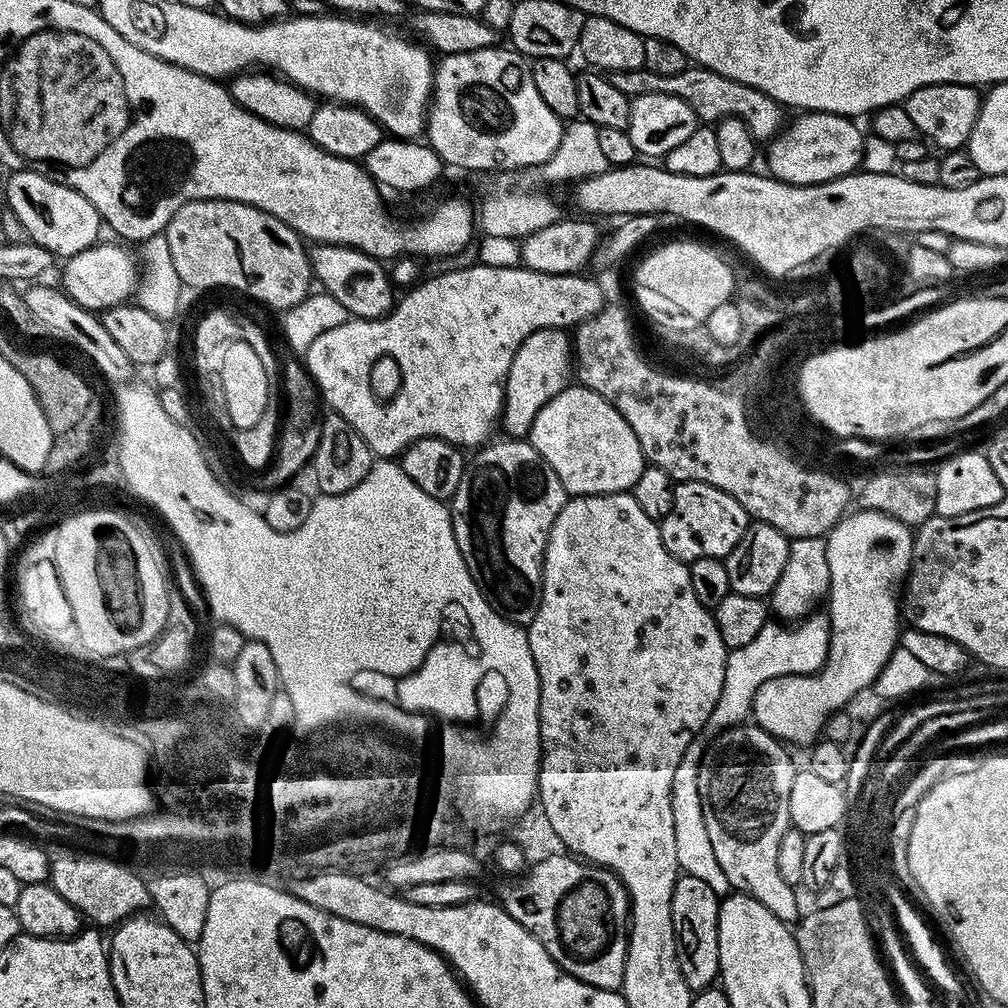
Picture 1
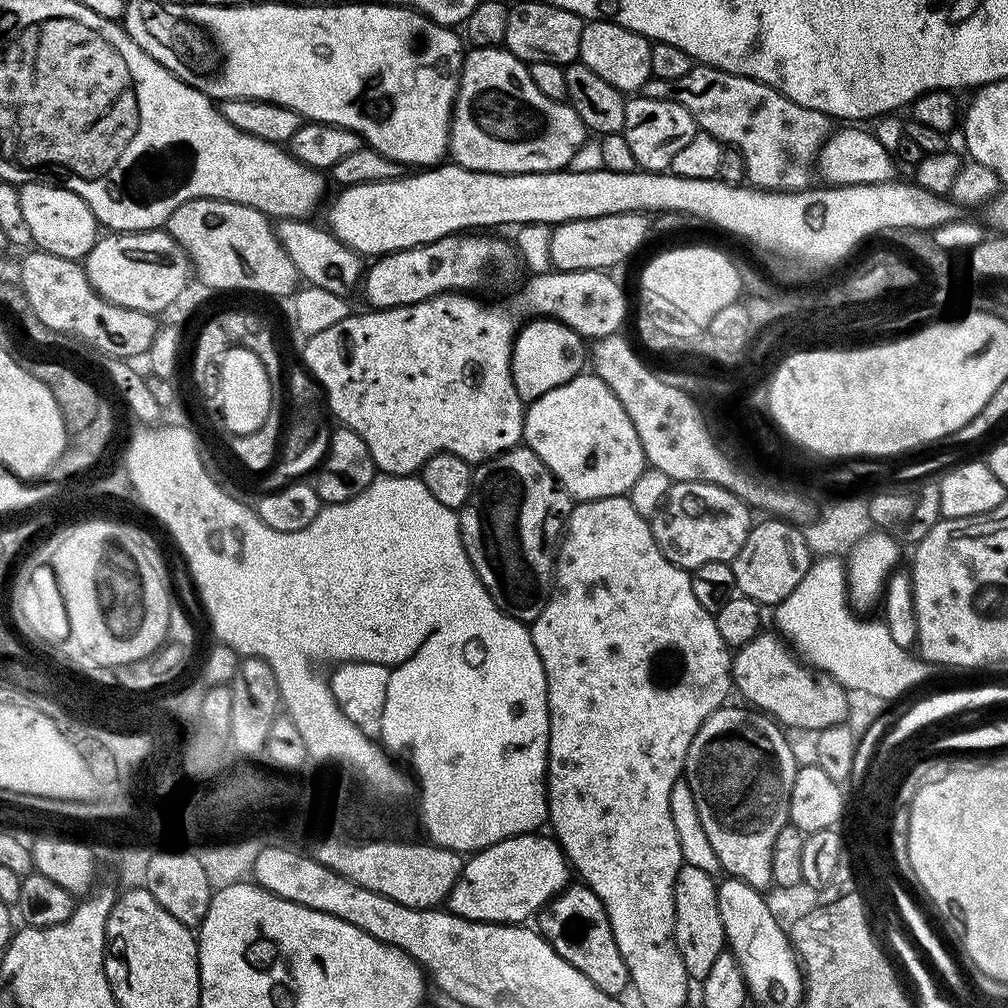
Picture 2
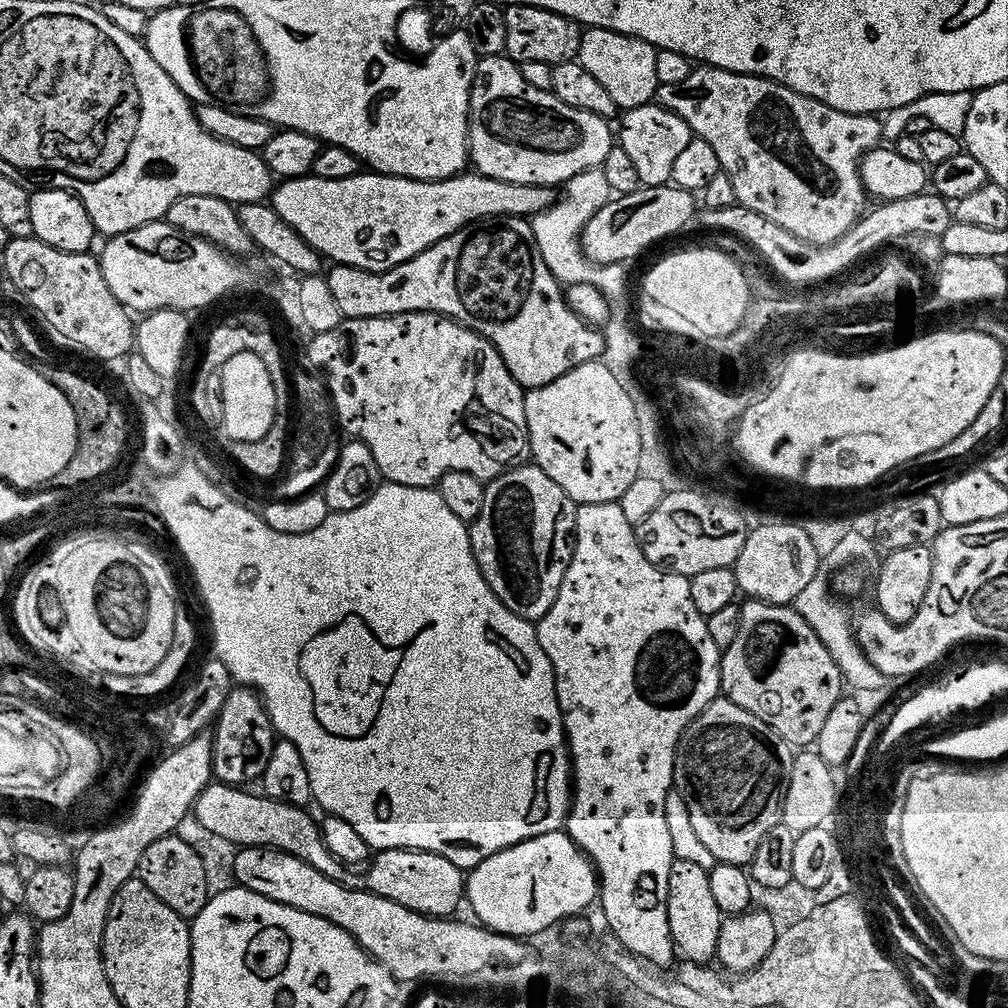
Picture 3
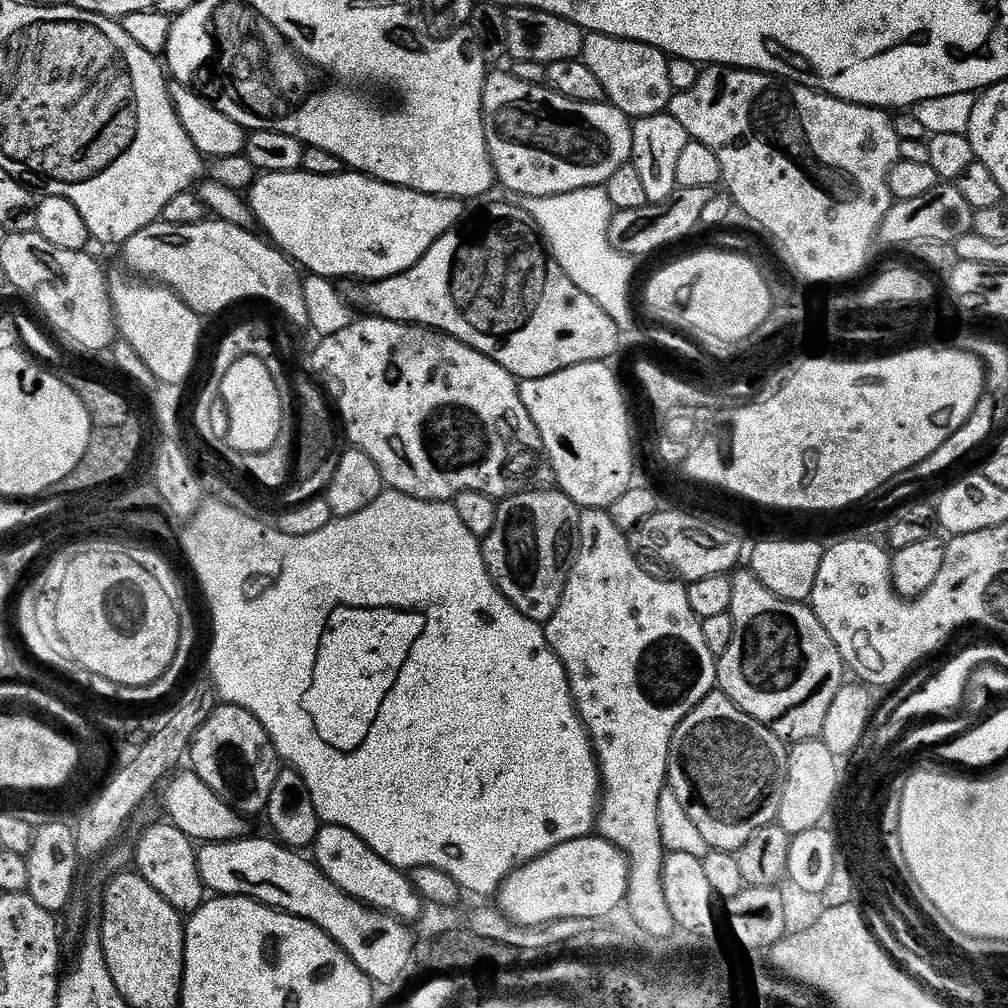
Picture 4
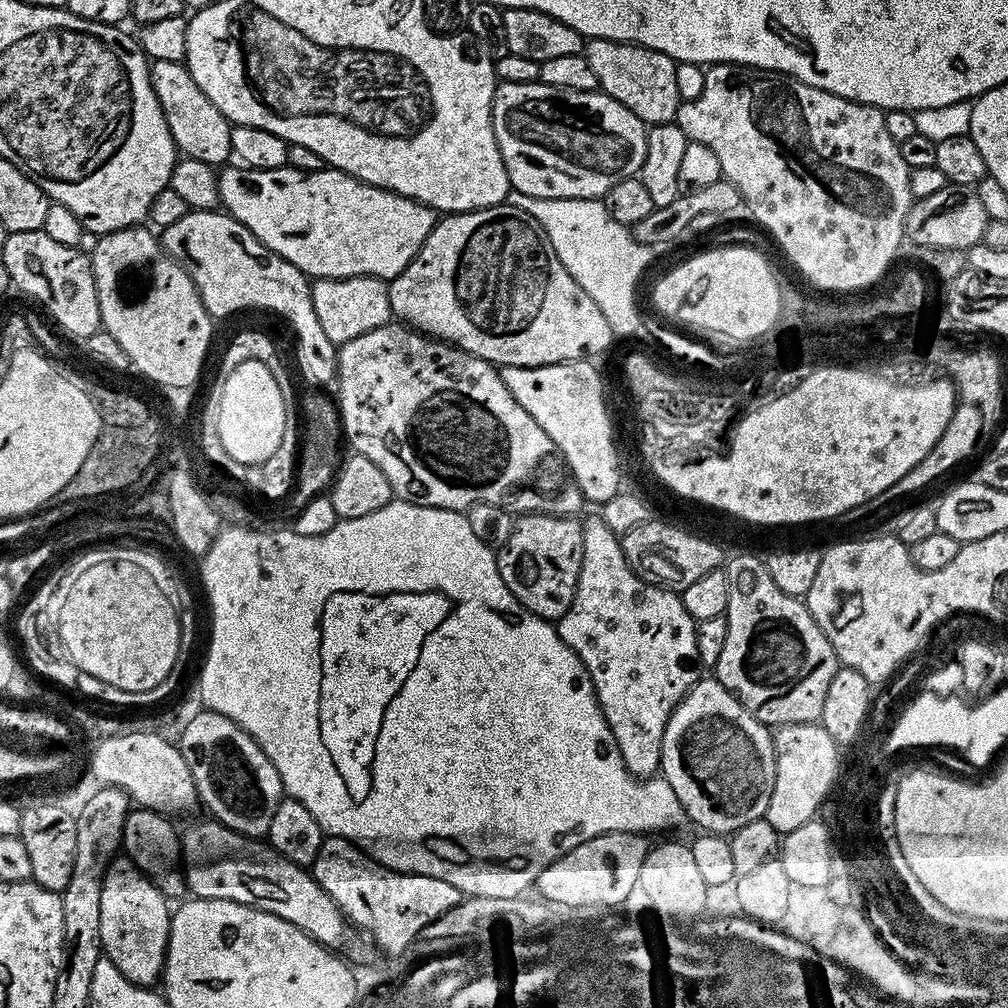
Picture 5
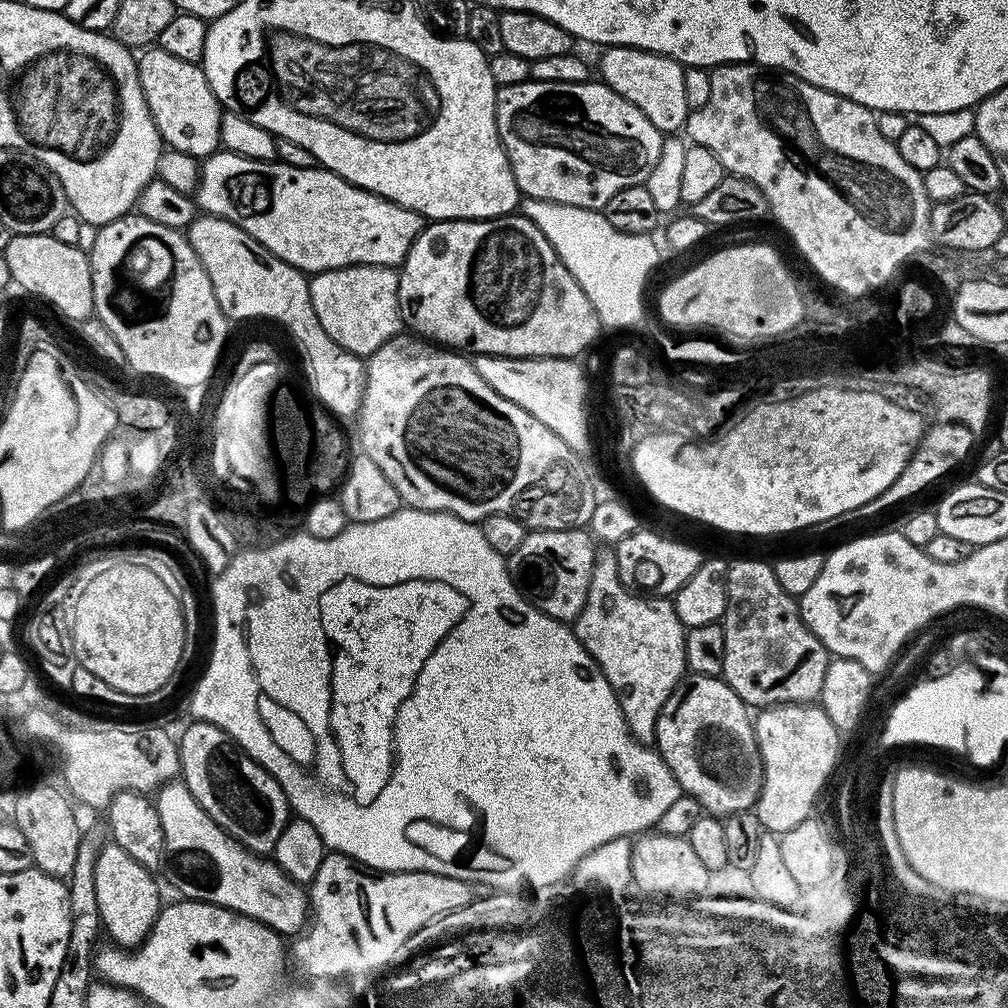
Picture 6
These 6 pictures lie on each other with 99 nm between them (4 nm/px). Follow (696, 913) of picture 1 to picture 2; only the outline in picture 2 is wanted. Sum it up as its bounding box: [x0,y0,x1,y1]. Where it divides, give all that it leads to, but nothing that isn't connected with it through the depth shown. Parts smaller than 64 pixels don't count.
[674,864,726,981]

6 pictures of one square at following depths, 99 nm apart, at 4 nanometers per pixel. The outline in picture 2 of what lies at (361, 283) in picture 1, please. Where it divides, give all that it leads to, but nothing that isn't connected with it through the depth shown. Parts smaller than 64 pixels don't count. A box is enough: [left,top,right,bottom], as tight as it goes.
[274,219,362,297]

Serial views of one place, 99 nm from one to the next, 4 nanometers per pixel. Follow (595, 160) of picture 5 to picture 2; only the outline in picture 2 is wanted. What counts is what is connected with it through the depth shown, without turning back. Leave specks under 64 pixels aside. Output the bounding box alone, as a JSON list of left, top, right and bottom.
[448,46,586,172]

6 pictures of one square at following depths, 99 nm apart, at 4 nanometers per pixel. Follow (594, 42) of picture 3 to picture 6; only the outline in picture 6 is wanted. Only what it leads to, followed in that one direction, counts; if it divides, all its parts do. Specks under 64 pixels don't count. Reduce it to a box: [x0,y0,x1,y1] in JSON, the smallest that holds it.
[600,44,689,134]

